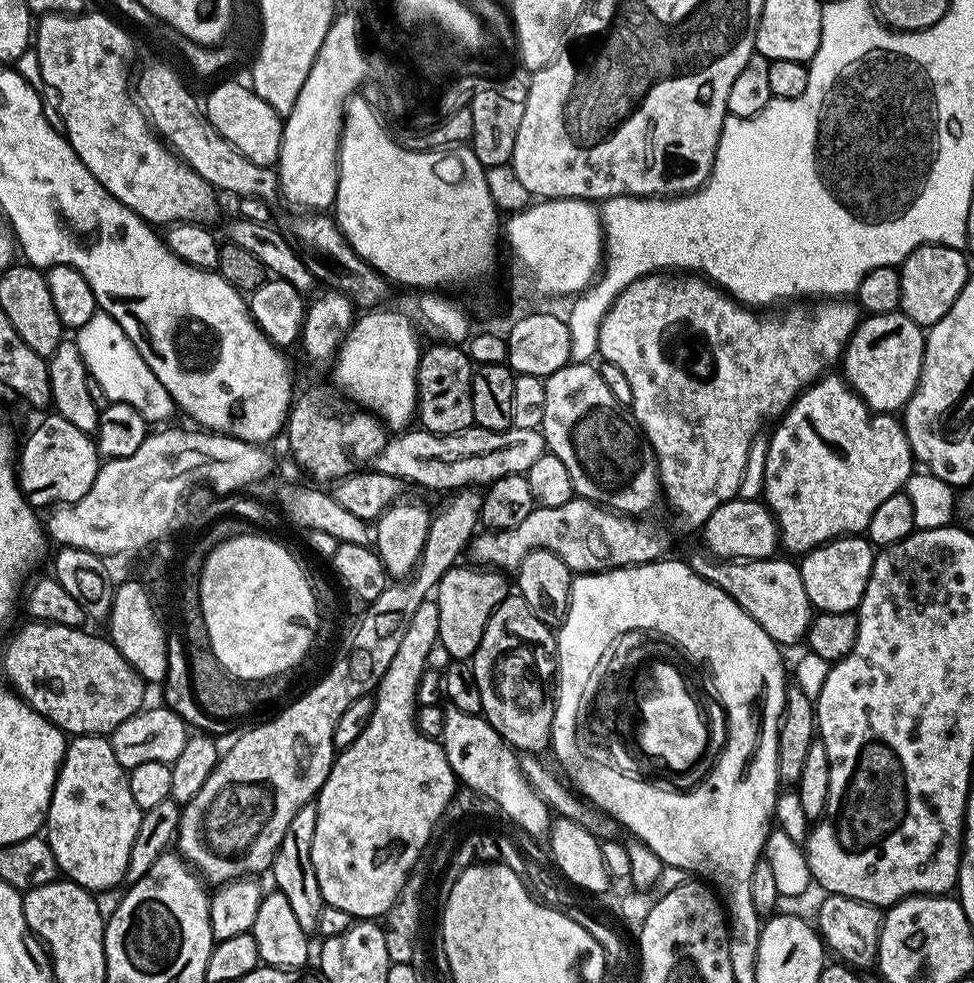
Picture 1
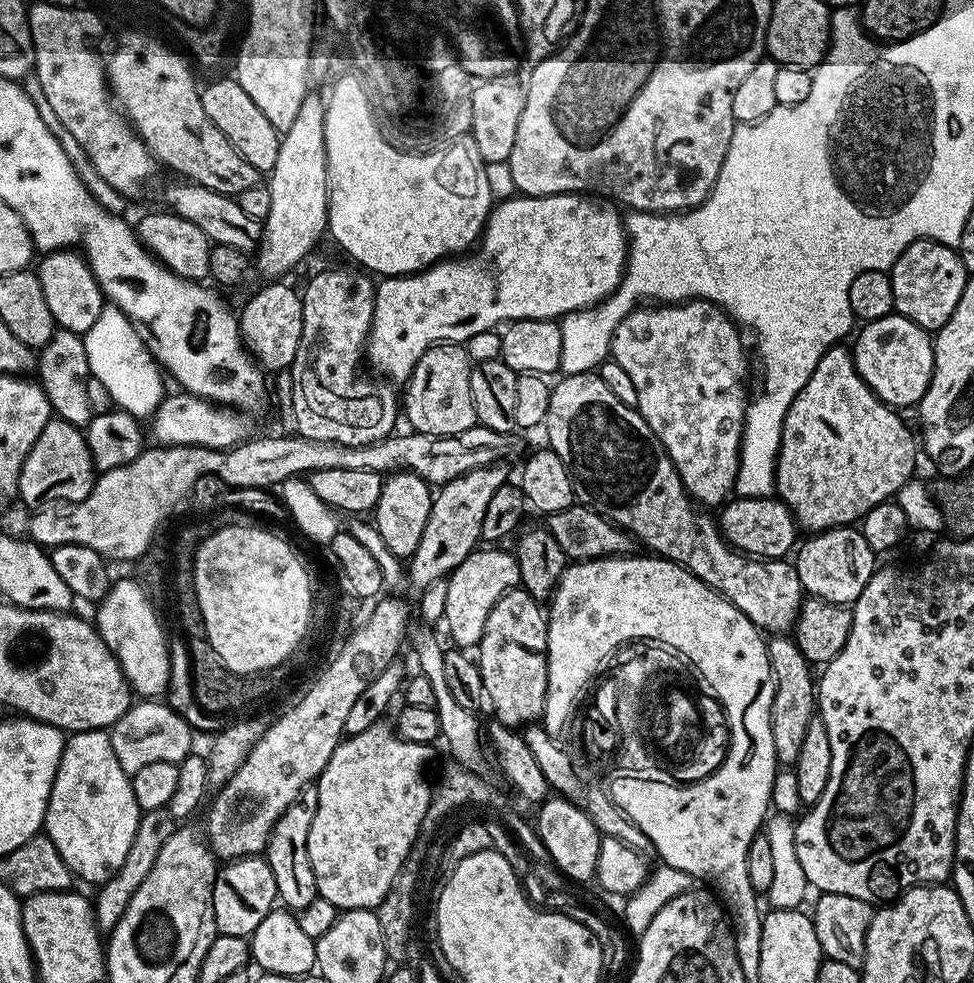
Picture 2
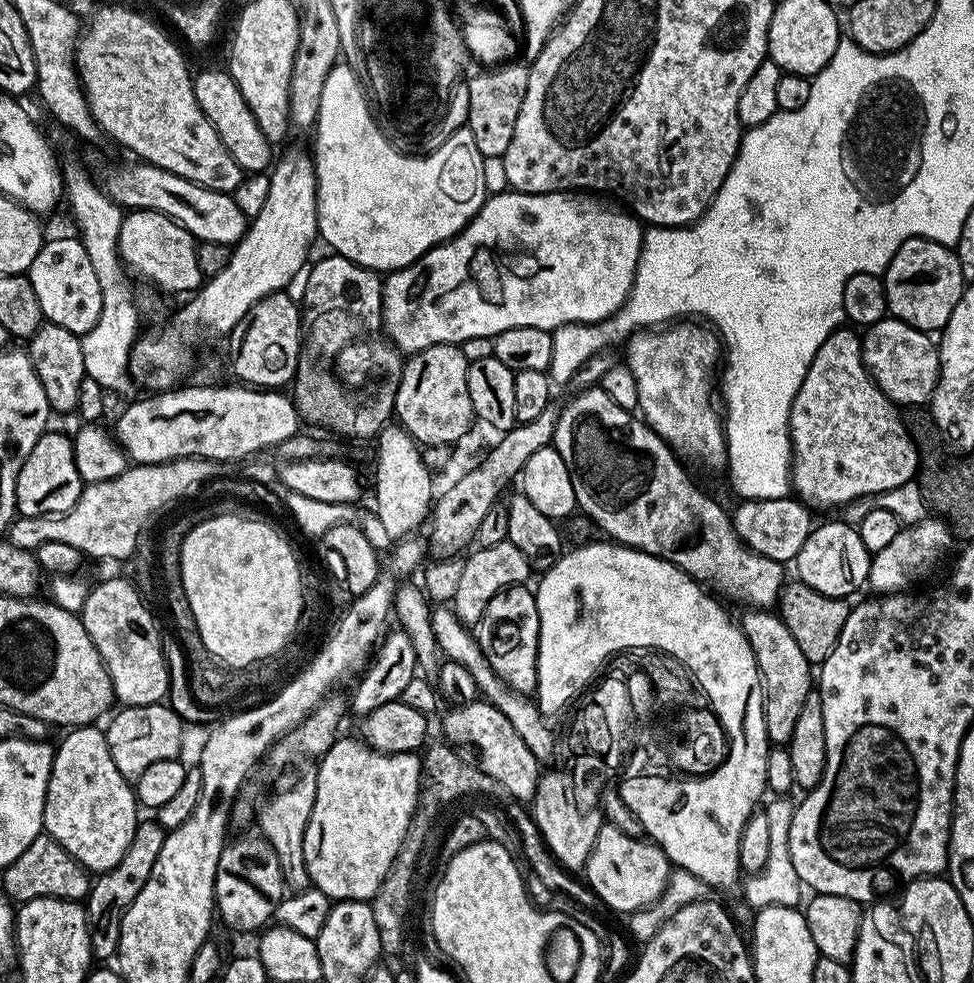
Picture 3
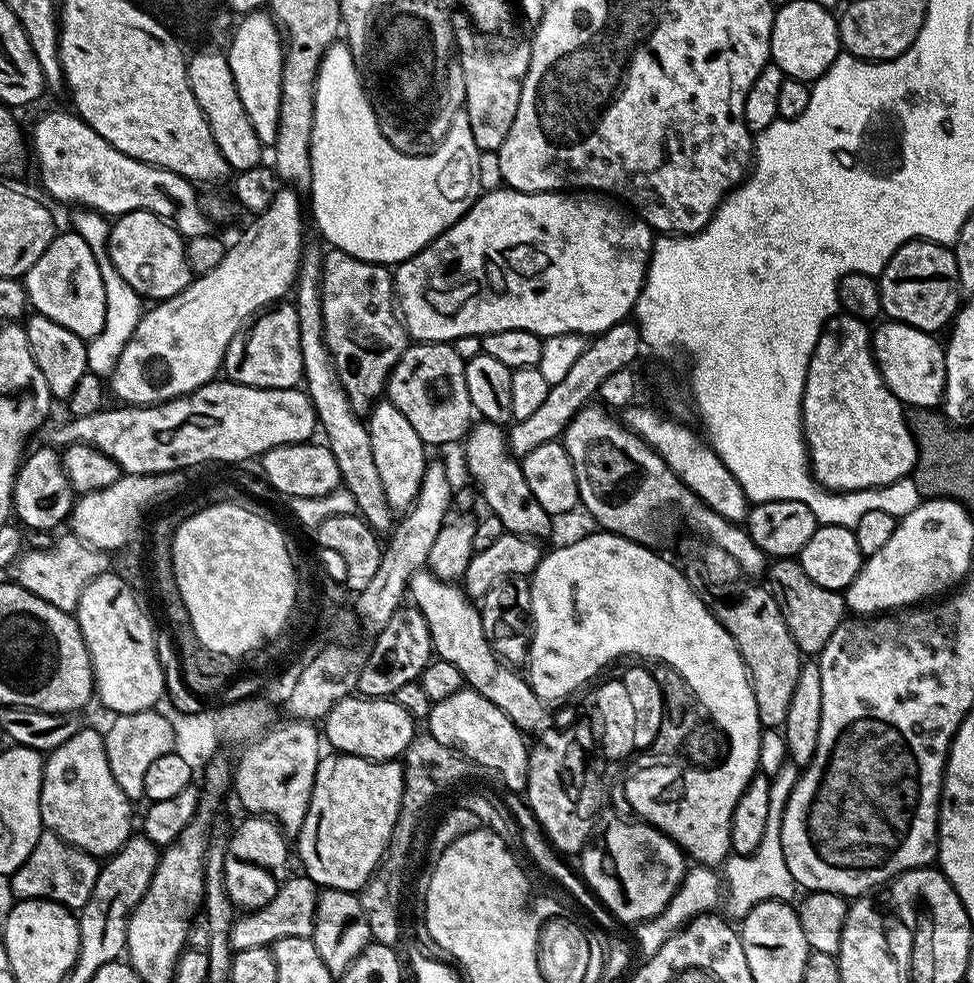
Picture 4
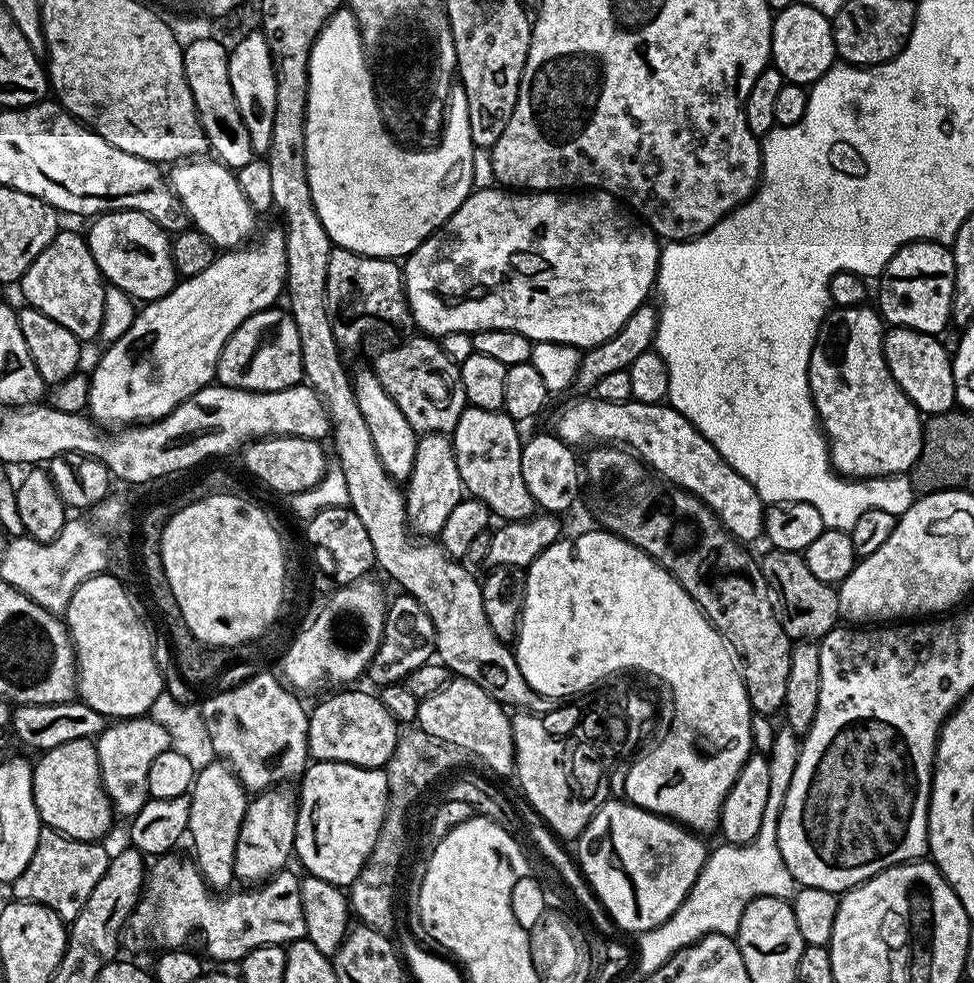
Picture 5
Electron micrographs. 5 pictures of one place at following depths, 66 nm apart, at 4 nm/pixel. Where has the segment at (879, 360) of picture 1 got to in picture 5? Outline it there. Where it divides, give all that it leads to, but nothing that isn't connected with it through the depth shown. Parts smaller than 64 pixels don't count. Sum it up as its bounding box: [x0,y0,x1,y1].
[884,327,956,414]

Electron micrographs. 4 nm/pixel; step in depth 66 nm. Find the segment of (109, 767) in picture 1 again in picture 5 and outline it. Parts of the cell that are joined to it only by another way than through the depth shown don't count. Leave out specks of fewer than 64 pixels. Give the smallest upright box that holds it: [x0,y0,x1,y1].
[32,739,114,841]

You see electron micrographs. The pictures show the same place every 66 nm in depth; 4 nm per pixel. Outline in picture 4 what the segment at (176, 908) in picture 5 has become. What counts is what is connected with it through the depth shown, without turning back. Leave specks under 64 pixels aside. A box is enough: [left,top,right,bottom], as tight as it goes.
[232,874,318,952]

